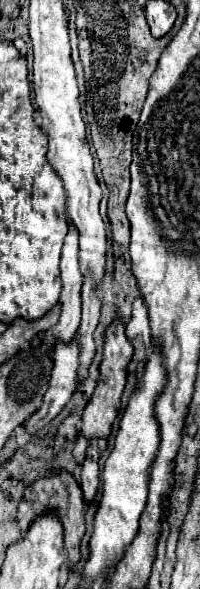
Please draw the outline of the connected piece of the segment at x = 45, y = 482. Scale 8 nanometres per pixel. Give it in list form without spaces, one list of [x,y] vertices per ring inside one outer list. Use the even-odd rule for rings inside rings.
[[[63,471],[61,475],[53,475],[53,477],[41,479],[35,485],[31,485],[31,487],[25,489],[25,495],[23,495],[21,503],[19,503],[19,513],[17,513],[17,519],[19,519],[19,525],[21,525],[23,533],[29,529],[29,525],[37,517],[47,515],[47,513],[53,513],[61,521],[61,525],[63,525],[63,541],[65,541],[65,549],[69,551],[69,563],[67,563],[67,567],[73,569],[77,565],[77,561],[79,561],[79,543],[81,543],[81,537],[85,533],[83,495],[81,495],[81,487],[73,479],[73,475],[69,475],[69,473]]]

